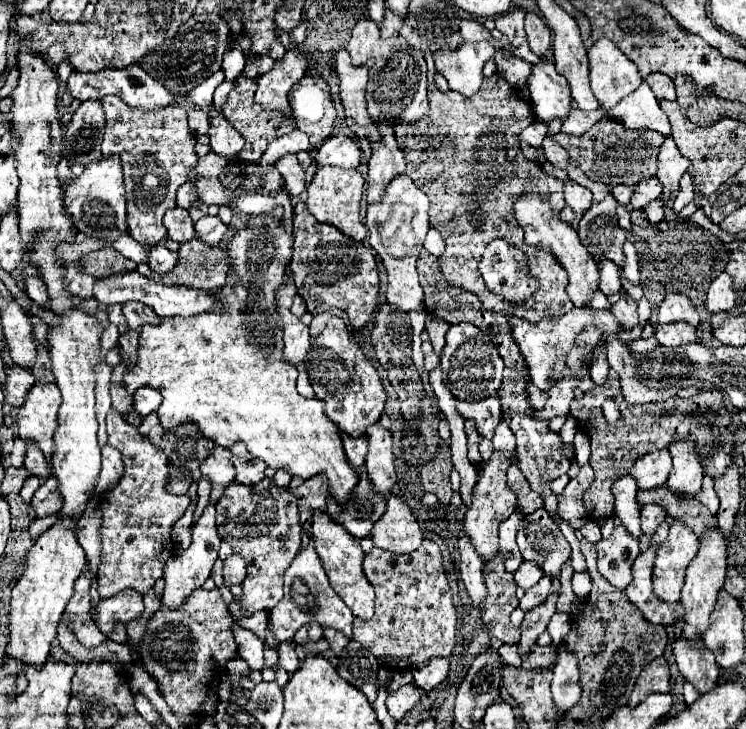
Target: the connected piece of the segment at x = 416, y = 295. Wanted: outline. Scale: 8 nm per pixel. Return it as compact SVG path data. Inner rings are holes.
M412 254L408 260L392 260L392 256L382 256L382 262L388 272L386 300L400 306L404 312L424 312L424 292L418 284L416 256Z

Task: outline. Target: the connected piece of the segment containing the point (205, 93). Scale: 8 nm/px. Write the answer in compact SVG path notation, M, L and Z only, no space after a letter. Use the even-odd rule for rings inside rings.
M218 70L218 72L214 72L208 80L204 80L200 86L196 86L186 98L178 98L178 100L180 100L180 102L186 100L188 104L194 104L194 106L206 110L206 108L212 106L212 94L214 94L216 86L222 84L222 80L224 80L224 72Z

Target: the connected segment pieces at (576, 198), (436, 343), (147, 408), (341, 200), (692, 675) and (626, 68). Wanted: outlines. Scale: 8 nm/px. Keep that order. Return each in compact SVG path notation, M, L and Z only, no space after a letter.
M566 182L564 196L566 196L566 204L568 204L576 214L584 214L584 212L590 208L590 204L592 204L592 192L586 190L584 186L576 184L576 182Z
M430 316L430 318L426 320L426 332L428 332L430 342L432 342L432 346L434 346L434 352L436 352L438 356L442 354L442 348L444 348L444 344L446 344L444 336L446 336L448 328L450 328L450 324L448 324L448 322L444 322L442 318Z
M144 386L144 388L138 388L138 392L134 394L134 410L140 412L142 416L156 412L160 404L162 404L162 396L154 388Z
M318 168L310 186L308 186L308 200L306 206L318 222L326 222L336 226L342 234L350 236L356 242L366 238L366 228L360 220L360 200L364 190L364 178L358 170L344 170L344 168Z
M674 636L670 646L676 658L678 670L684 674L688 682L692 682L698 688L700 694L716 686L720 666L716 664L712 652L706 648L702 638L686 640L682 636Z
M608 38L596 40L588 50L588 58L592 92L604 110L616 106L642 84L636 64L632 64Z

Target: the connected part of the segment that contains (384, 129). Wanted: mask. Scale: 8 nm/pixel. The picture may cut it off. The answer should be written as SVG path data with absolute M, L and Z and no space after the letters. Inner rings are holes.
M380 124L380 140L372 142L372 156L368 160L368 202L380 200L384 194L384 188L388 180L392 180L396 174L402 174L406 170L406 160L402 150L396 146L394 130L390 124Z

